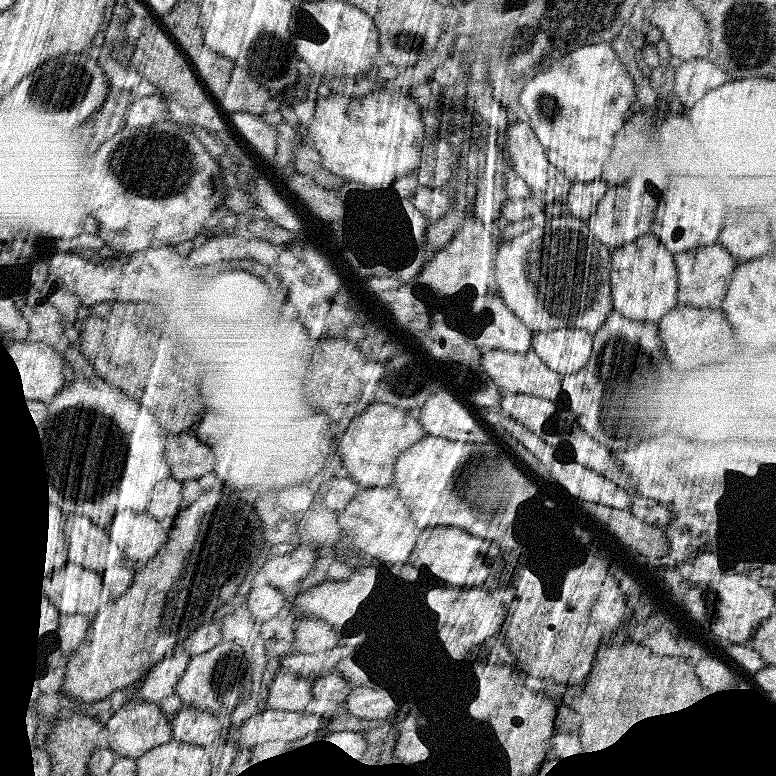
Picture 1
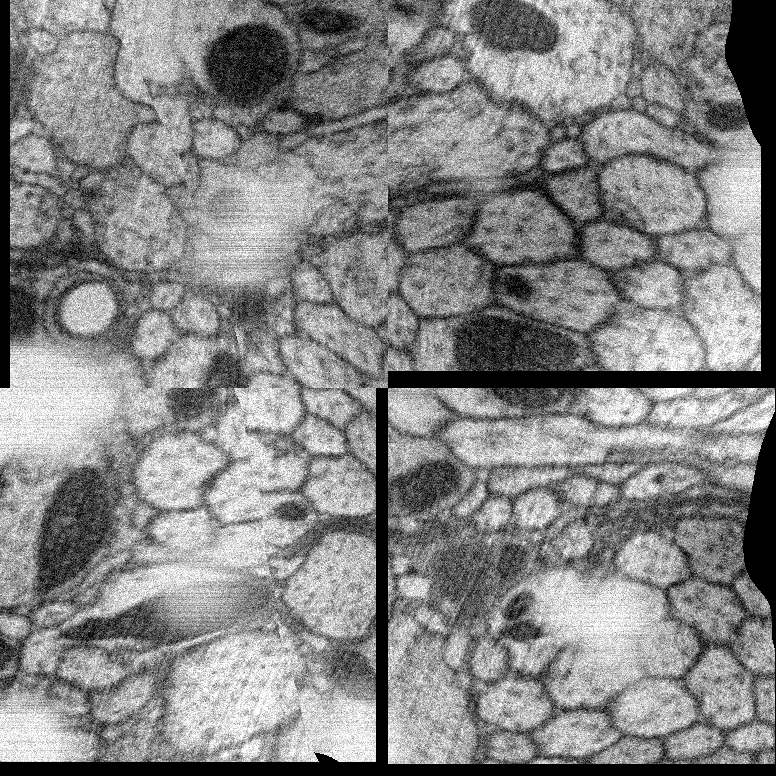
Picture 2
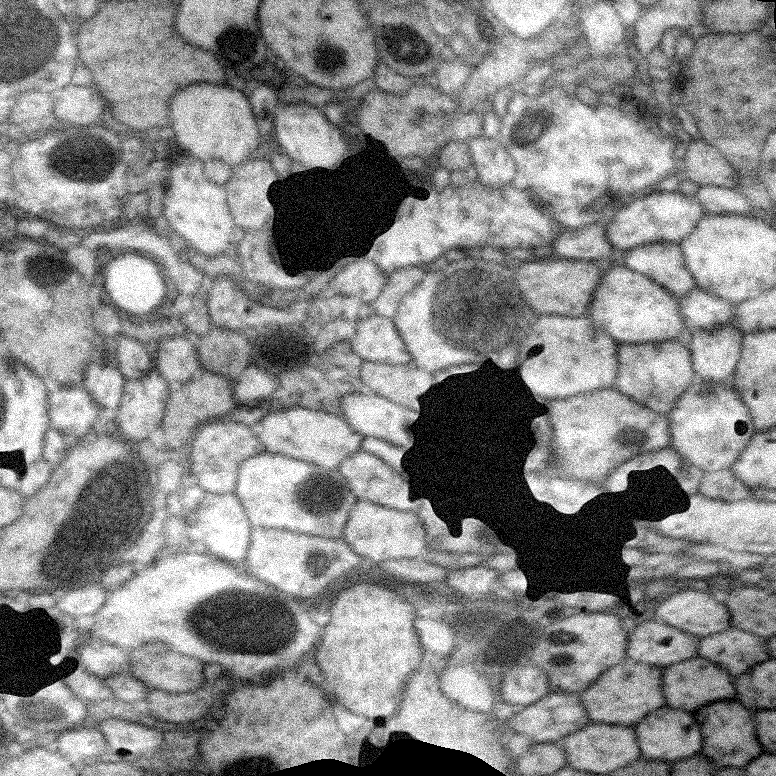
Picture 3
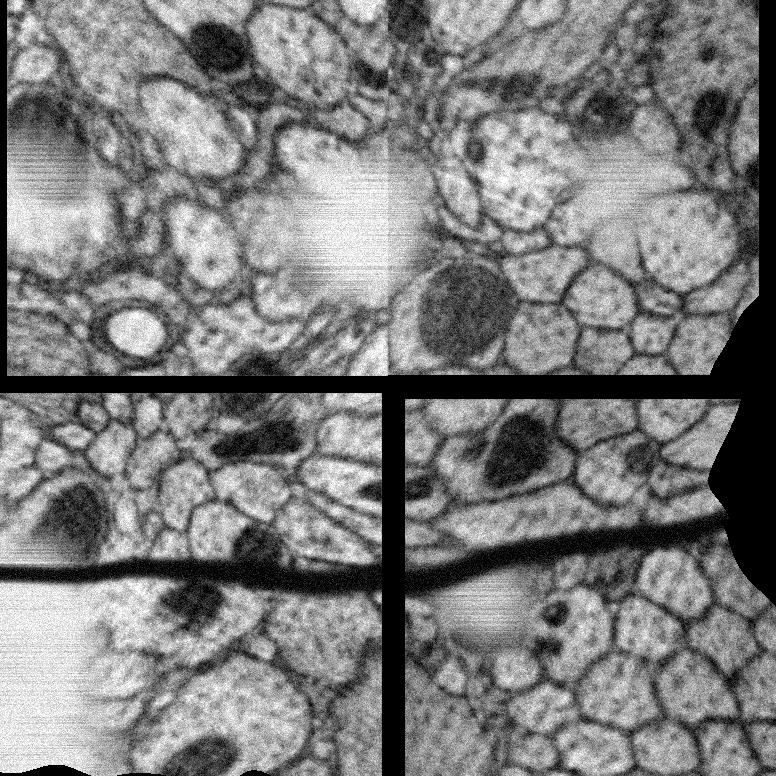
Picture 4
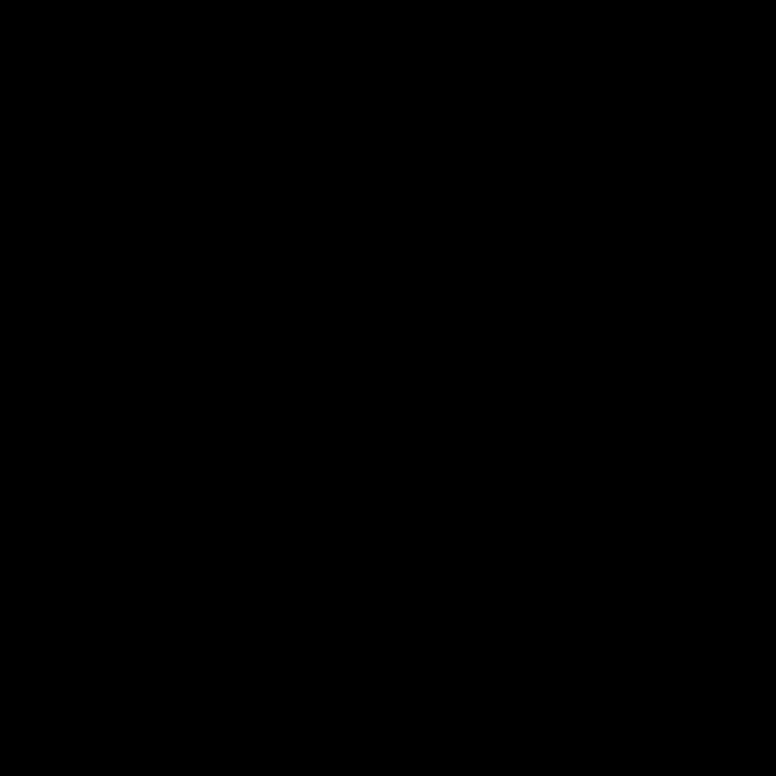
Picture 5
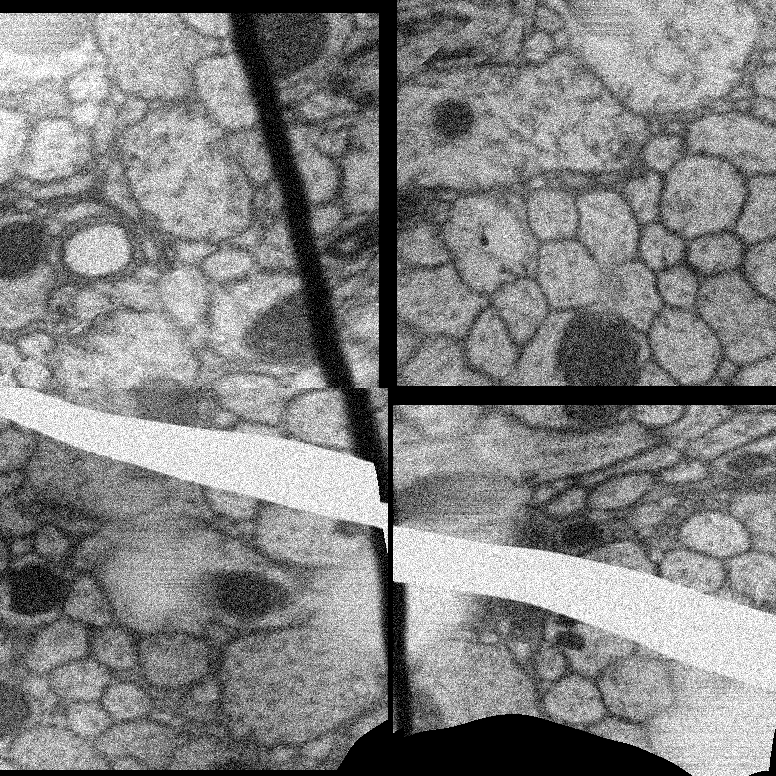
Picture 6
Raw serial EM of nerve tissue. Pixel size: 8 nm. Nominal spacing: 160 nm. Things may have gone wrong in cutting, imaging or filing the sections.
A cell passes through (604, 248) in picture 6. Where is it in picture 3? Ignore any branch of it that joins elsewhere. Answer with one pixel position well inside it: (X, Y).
(633, 308)

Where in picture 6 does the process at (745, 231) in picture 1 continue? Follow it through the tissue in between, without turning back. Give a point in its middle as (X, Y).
(677, 288)

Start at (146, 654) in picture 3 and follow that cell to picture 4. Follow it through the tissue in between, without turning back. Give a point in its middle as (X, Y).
(118, 677)

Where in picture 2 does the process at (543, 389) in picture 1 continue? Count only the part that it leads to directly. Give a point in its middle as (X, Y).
(333, 327)

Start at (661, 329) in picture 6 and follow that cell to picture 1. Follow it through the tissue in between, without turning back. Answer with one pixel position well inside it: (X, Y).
(764, 298)

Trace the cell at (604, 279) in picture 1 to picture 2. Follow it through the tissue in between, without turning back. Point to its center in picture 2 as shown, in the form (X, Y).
(351, 264)

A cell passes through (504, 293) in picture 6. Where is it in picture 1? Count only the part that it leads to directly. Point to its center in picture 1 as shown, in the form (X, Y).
(565, 352)

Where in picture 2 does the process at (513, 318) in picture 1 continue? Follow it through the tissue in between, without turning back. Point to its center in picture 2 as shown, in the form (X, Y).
(309, 284)

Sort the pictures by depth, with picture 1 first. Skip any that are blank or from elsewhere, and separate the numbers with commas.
1, 4, 3, 2, 6

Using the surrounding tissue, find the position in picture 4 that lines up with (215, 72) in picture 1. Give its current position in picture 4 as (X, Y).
(157, 32)

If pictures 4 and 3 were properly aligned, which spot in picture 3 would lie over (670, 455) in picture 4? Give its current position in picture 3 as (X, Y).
(718, 477)

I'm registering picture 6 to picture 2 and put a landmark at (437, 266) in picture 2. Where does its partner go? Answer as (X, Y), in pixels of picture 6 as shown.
(572, 253)

